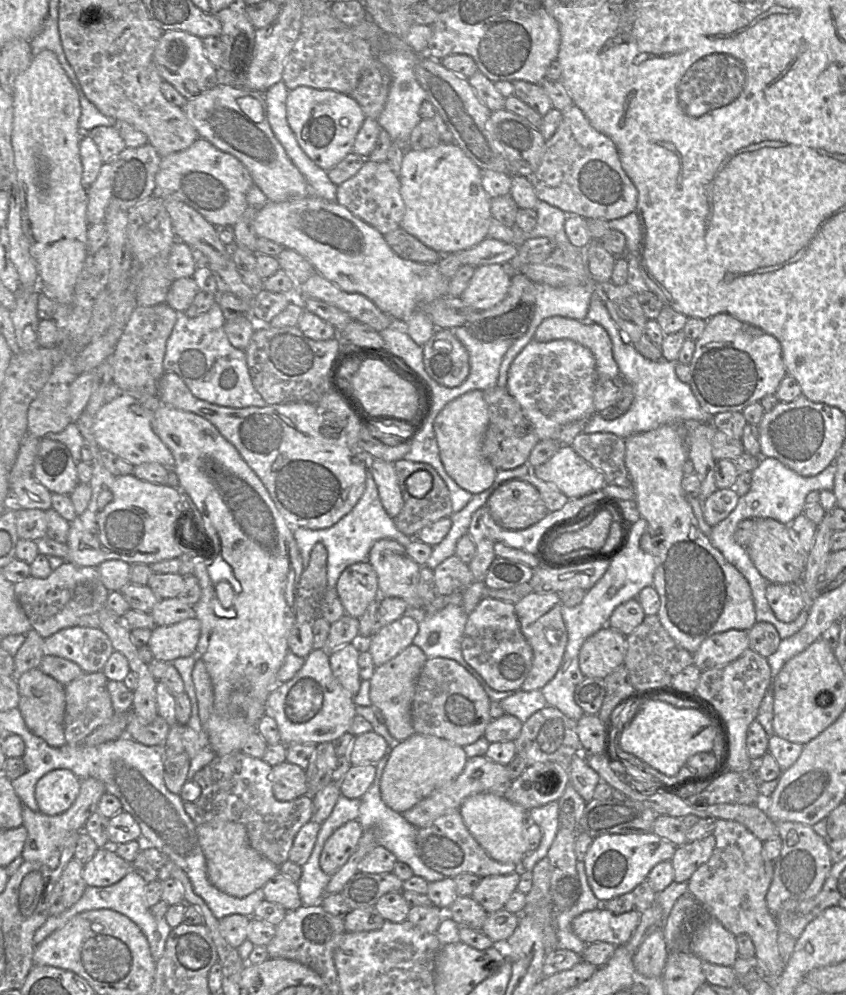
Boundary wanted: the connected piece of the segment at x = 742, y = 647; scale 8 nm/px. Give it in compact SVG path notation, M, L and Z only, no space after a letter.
M728 630L705 639L693 653L693 665L701 671L724 666L749 648L748 632Z

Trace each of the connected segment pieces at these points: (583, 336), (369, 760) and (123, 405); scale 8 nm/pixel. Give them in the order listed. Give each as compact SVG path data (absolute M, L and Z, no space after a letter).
M553 316L538 326L533 339L537 342L572 340L591 351L596 361L598 379L621 379L613 358L612 341L606 330L596 323Z
M371 731L354 738L348 758L352 766L376 765L388 749L385 739Z
M121 393L110 402L105 402L93 417L93 433L96 445L107 450L133 466L142 463L159 463L171 469L174 457L152 428L153 412L145 408L139 399Z

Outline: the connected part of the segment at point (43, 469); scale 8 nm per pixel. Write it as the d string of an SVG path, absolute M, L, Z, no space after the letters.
M47 437L39 441L32 476L51 493L63 495L70 495L79 483L68 448Z

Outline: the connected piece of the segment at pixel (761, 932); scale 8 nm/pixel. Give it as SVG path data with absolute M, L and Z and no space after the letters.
M717 819L712 835L716 840L714 851L709 860L693 873L688 881L688 891L705 912L716 918L729 932L735 936L743 933L749 935L755 947L755 956L766 972L765 979L778 979L784 971L785 962L778 948L778 925L766 903L766 894L774 875L774 862L763 858L763 842L739 822Z

